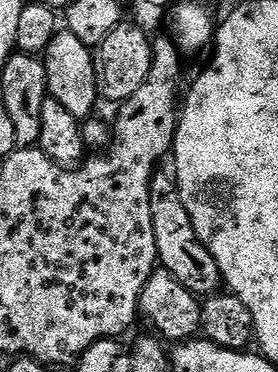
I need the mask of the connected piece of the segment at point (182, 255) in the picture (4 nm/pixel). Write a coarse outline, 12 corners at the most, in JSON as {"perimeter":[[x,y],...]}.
{"perimeter":[[170,172],[151,180],[159,265],[206,299],[225,282]]}

